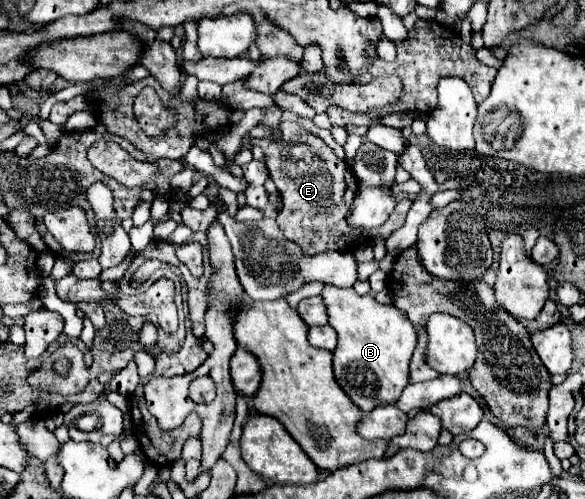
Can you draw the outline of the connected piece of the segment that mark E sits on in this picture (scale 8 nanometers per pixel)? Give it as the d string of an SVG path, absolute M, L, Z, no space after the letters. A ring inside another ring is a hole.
M298 123L296 125L280 125L282 141L252 141L260 145L266 155L266 167L272 181L282 195L282 211L276 217L276 223L288 241L296 241L304 255L316 255L326 251L354 251L358 245L372 239L386 239L396 229L400 229L406 221L406 213L412 207L412 199L404 197L390 219L370 231L360 231L348 225L350 201L358 189L358 181L350 169L350 165L336 157L334 149L328 147L322 139L306 133Z

